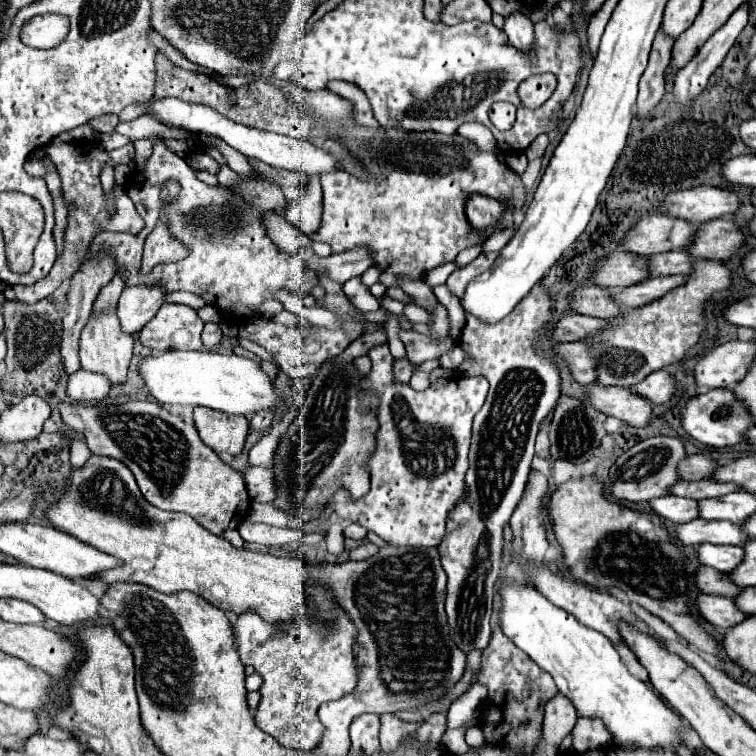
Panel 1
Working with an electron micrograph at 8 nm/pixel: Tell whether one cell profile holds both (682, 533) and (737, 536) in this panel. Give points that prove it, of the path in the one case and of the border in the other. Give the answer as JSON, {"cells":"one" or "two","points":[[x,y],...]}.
{"cells":"one","points":[[709,531]]}

